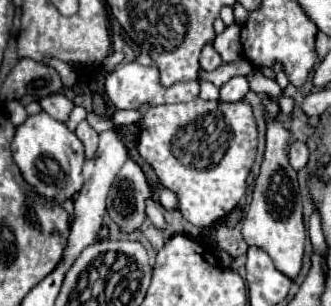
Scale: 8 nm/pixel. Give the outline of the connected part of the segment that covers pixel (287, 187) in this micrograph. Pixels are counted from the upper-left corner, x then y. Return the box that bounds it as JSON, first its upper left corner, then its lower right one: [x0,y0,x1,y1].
[242,97,304,279]

